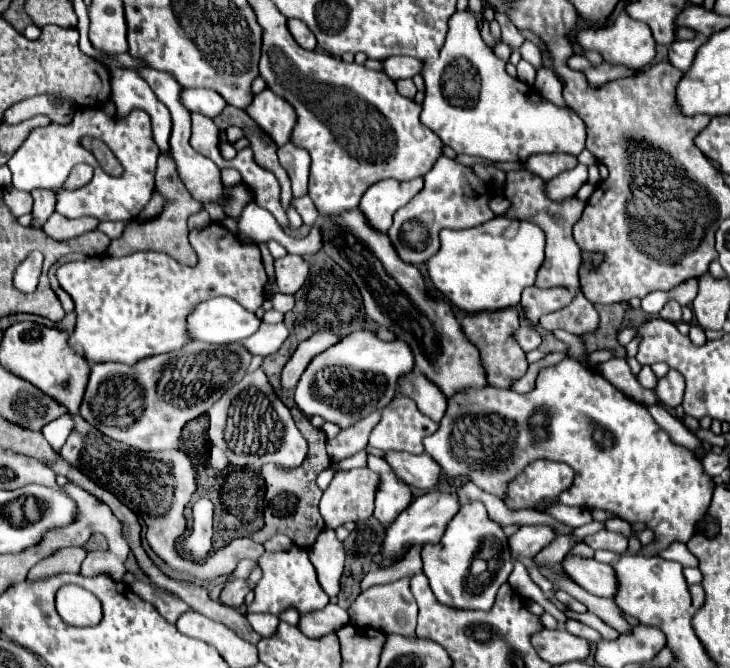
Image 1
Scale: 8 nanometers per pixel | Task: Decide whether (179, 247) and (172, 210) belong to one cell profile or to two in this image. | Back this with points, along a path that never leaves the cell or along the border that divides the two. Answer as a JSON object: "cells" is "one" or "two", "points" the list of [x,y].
{"cells":"one","points":[[178,231]]}

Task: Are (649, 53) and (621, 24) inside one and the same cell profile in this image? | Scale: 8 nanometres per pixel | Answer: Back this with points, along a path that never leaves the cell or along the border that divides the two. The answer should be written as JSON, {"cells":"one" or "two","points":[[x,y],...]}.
{"cells":"one","points":[[648,53],[625,49]]}

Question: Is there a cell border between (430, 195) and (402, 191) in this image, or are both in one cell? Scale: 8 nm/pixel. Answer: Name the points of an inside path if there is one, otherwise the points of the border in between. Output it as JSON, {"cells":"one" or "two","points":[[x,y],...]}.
{"cells":"two","points":[[388,233],[389,228],[392,226],[395,212],[397,212],[397,210],[400,210],[403,206],[406,206],[423,189],[423,177]]}

